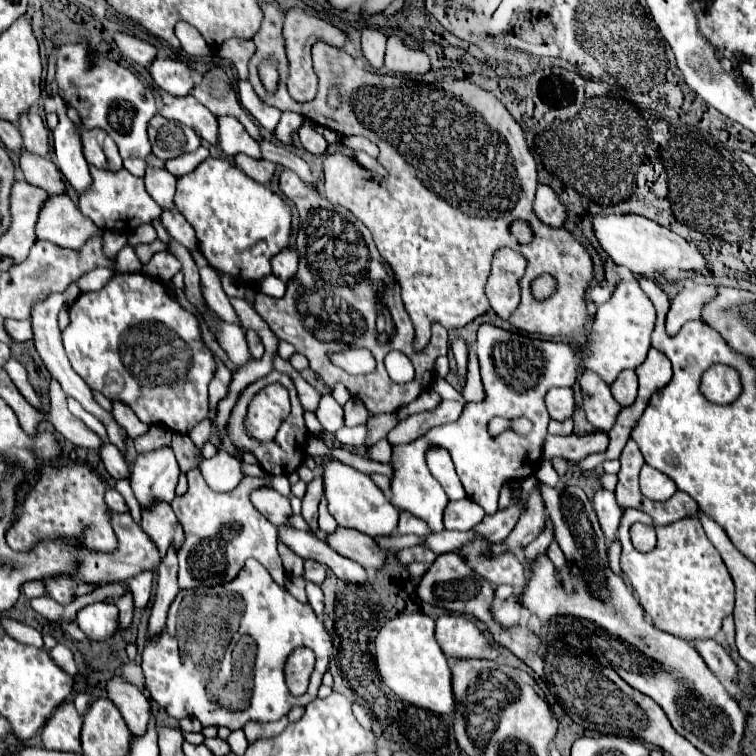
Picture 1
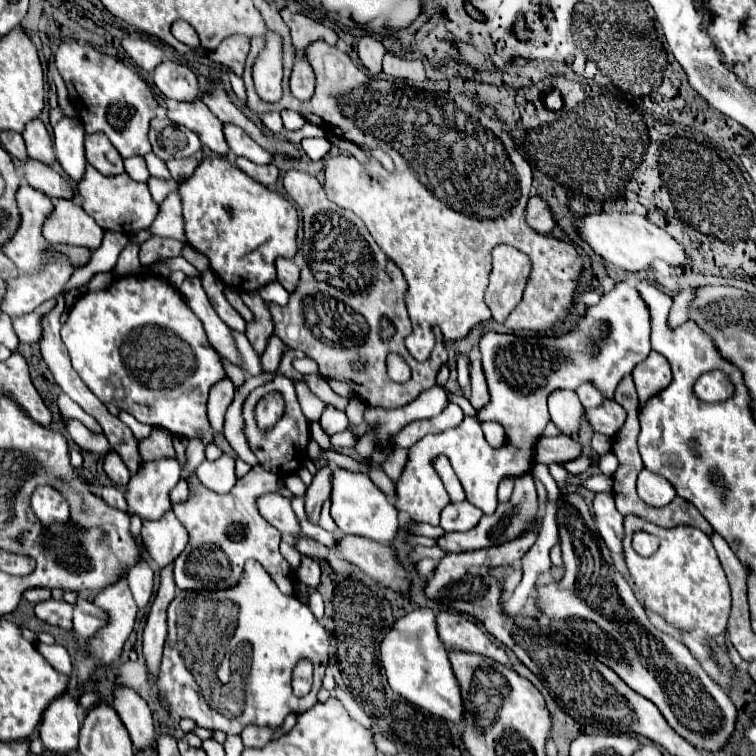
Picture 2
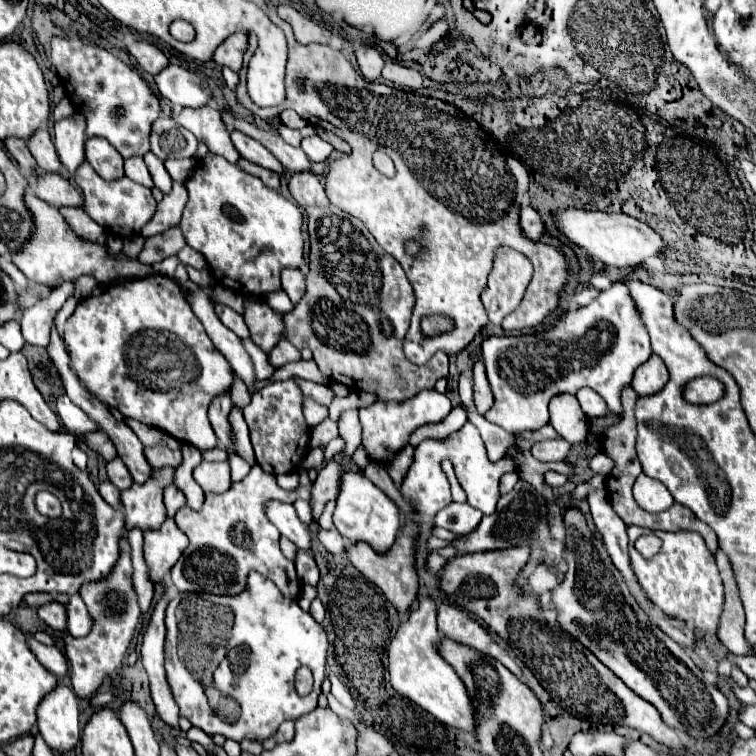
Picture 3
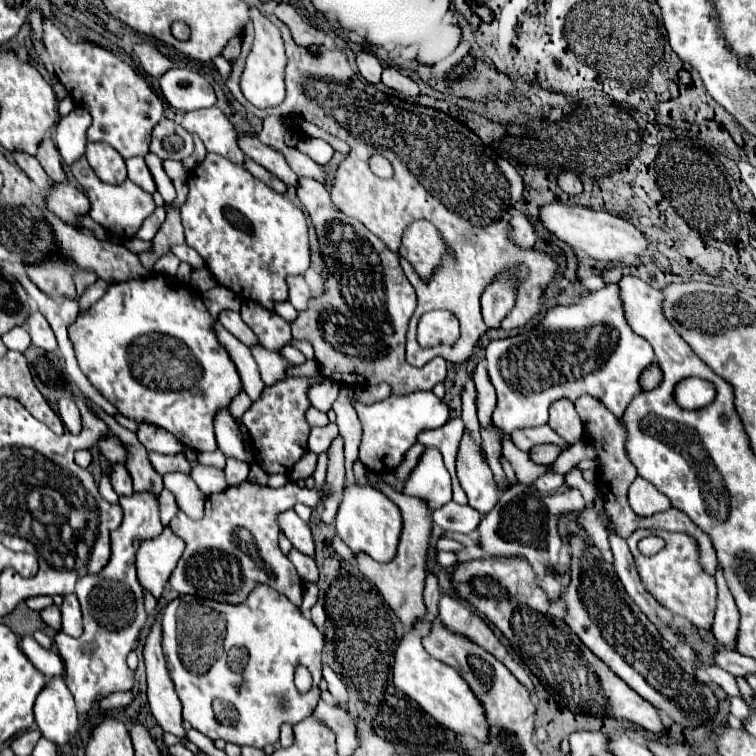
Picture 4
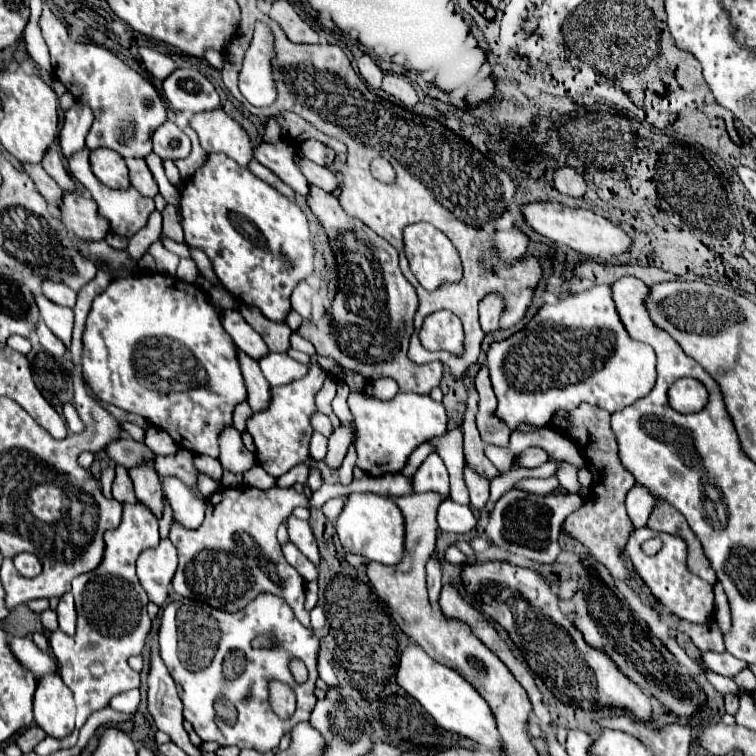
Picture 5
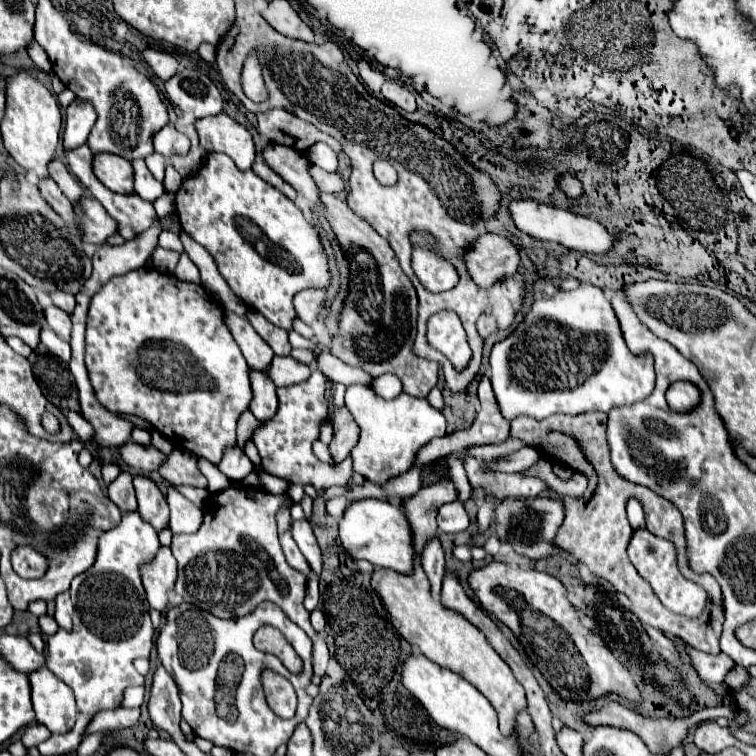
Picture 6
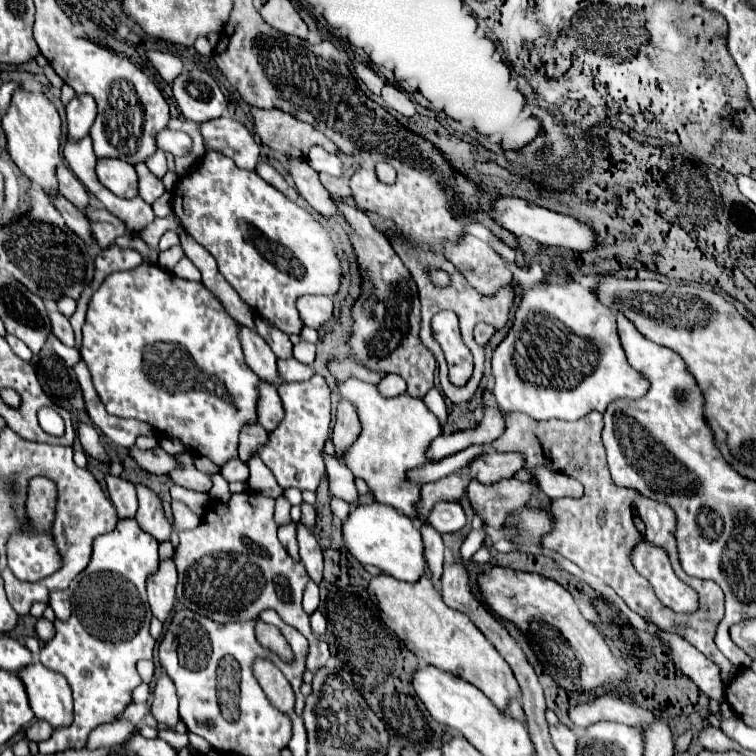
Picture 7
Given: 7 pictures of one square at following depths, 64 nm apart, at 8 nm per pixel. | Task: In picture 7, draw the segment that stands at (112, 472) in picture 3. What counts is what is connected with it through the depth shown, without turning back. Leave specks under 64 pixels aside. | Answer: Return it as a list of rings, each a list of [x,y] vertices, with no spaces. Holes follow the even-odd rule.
[[[106,476],[106,486],[110,492],[110,500],[114,508],[118,510],[120,518],[134,518],[138,510],[138,500],[136,500],[136,488],[122,478],[116,476]]]

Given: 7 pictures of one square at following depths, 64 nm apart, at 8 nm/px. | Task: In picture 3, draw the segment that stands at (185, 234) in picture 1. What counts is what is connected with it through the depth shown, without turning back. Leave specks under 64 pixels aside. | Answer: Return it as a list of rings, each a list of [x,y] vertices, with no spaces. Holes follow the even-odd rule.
[[[174,182],[172,192],[168,196],[164,196],[164,200],[158,204],[156,214],[144,226],[140,236],[150,238],[150,236],[156,236],[156,234],[168,230],[170,226],[180,224],[180,216],[182,216],[182,208],[184,208],[186,200],[188,200],[188,190],[186,190],[184,182]]]

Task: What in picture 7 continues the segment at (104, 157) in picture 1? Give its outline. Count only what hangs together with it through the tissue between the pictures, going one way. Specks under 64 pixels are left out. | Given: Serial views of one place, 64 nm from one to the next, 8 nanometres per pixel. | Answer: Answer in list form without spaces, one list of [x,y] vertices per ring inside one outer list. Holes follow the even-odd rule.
[[[102,158],[96,166],[98,180],[120,198],[136,198],[138,196],[138,176],[132,164],[114,158]]]

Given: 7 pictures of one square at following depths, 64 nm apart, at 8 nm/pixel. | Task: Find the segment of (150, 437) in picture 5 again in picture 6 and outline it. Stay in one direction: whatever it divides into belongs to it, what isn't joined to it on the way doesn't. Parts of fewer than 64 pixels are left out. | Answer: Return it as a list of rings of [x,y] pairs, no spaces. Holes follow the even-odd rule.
[[[152,430],[152,444],[158,448],[158,450],[162,450],[164,454],[170,454],[172,452],[172,442],[166,438],[166,436],[162,436],[160,432],[156,432],[156,430]]]

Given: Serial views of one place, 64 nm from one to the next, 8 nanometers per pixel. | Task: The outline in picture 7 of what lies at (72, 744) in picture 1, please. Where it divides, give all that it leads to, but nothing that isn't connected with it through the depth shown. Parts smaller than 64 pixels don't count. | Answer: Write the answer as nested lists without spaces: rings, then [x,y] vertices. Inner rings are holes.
[[[32,662],[32,666],[24,666],[24,670],[18,676],[24,682],[28,702],[38,720],[46,720],[54,728],[62,728],[72,722],[72,690],[70,690],[66,678],[60,676],[60,672],[48,670],[42,662]]]

